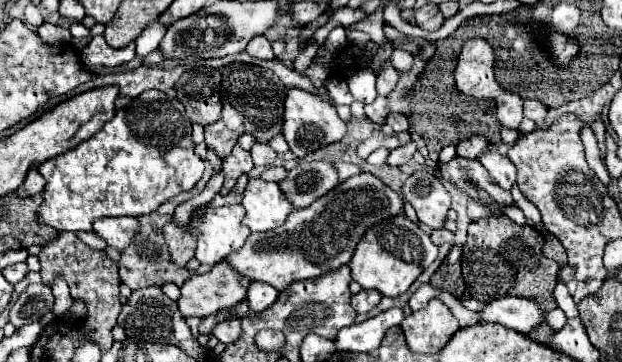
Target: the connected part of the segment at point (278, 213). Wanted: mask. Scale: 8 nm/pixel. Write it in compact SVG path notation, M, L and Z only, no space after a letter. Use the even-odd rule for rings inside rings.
M251 179L247 183L241 205L247 211L243 225L249 227L253 233L271 231L283 225L287 215L293 211L279 185L267 183L263 179Z

